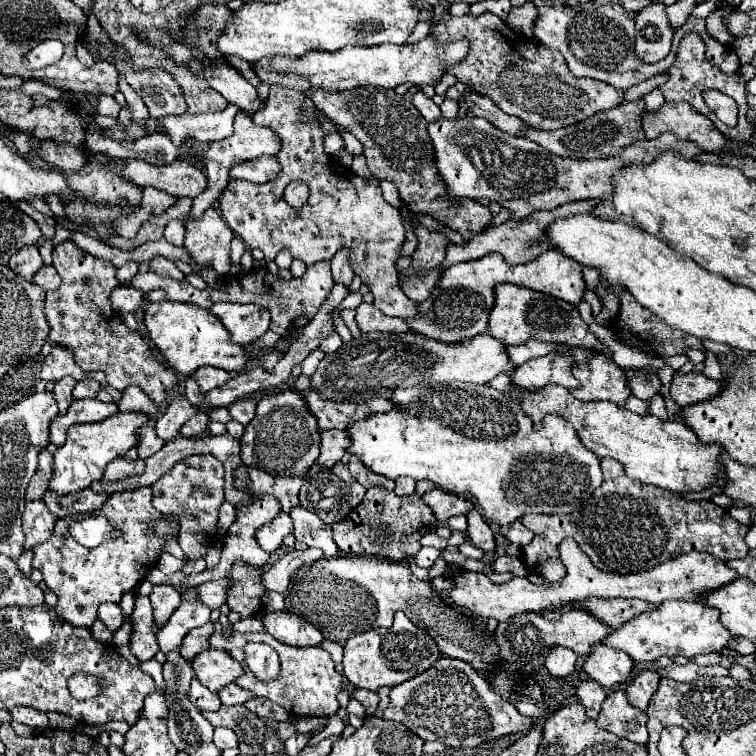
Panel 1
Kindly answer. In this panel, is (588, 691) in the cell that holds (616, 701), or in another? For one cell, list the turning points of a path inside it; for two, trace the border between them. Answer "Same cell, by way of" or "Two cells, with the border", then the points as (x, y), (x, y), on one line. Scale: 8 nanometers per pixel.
Two cells, with the border (596, 719), (597, 716), (599, 716), (599, 712), (601, 712), (601, 706), (603, 705), (603, 702), (607, 699), (608, 692)

